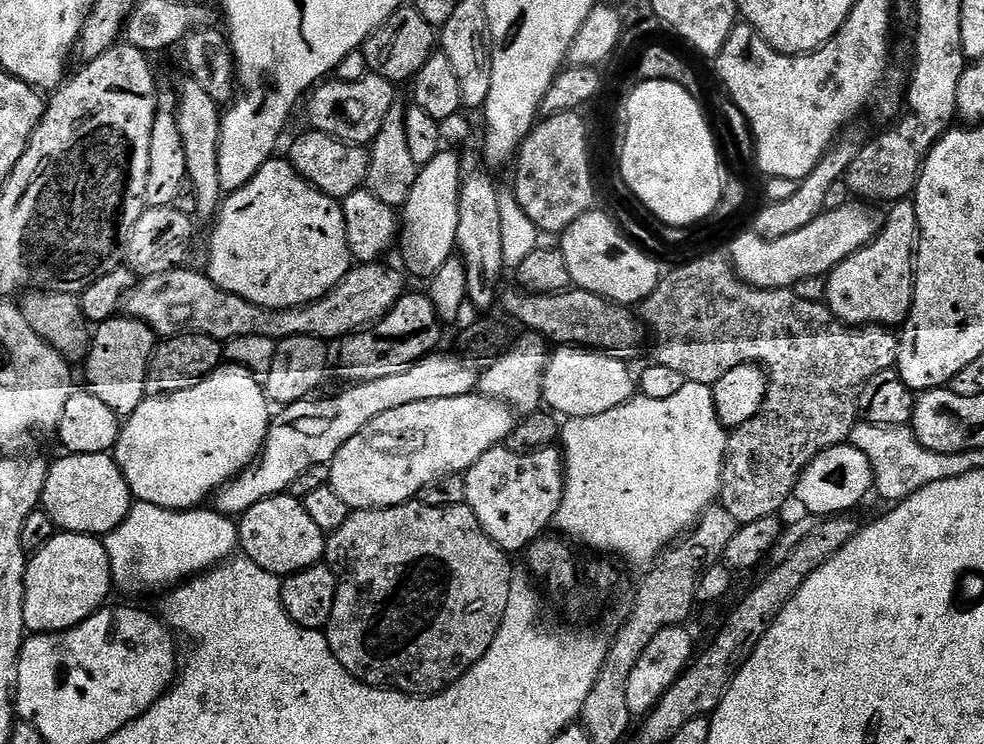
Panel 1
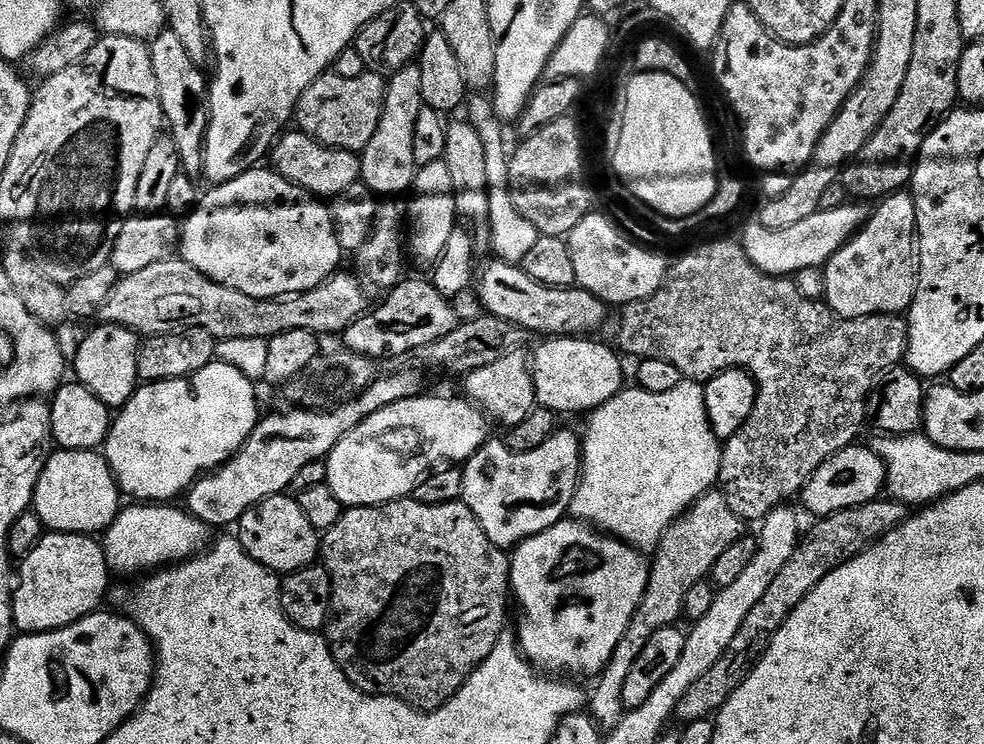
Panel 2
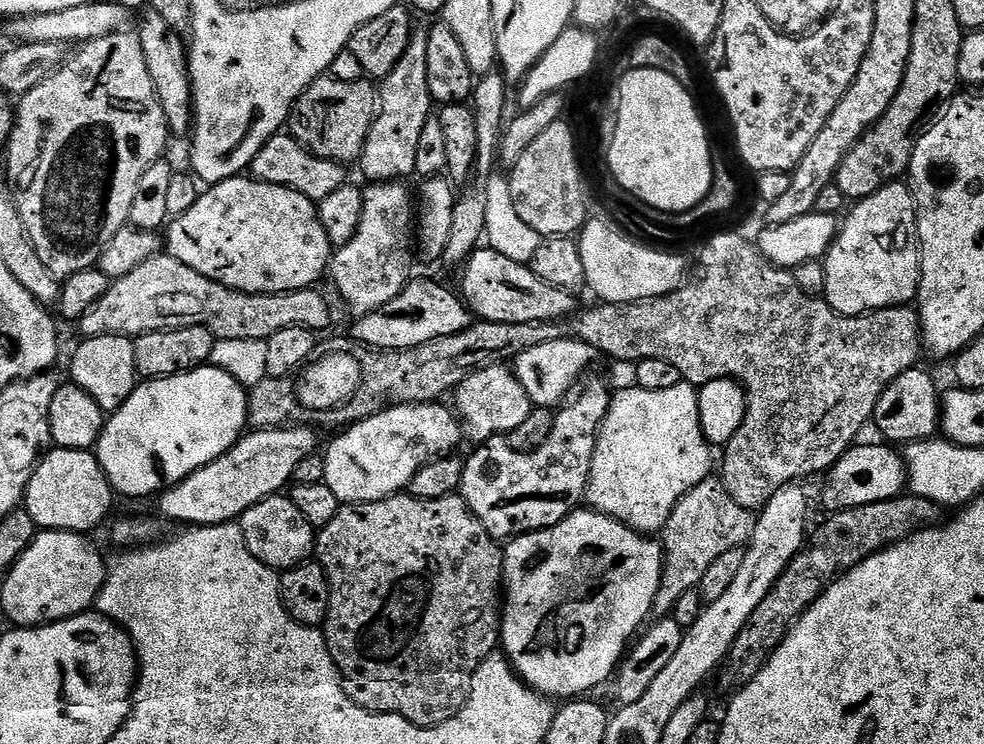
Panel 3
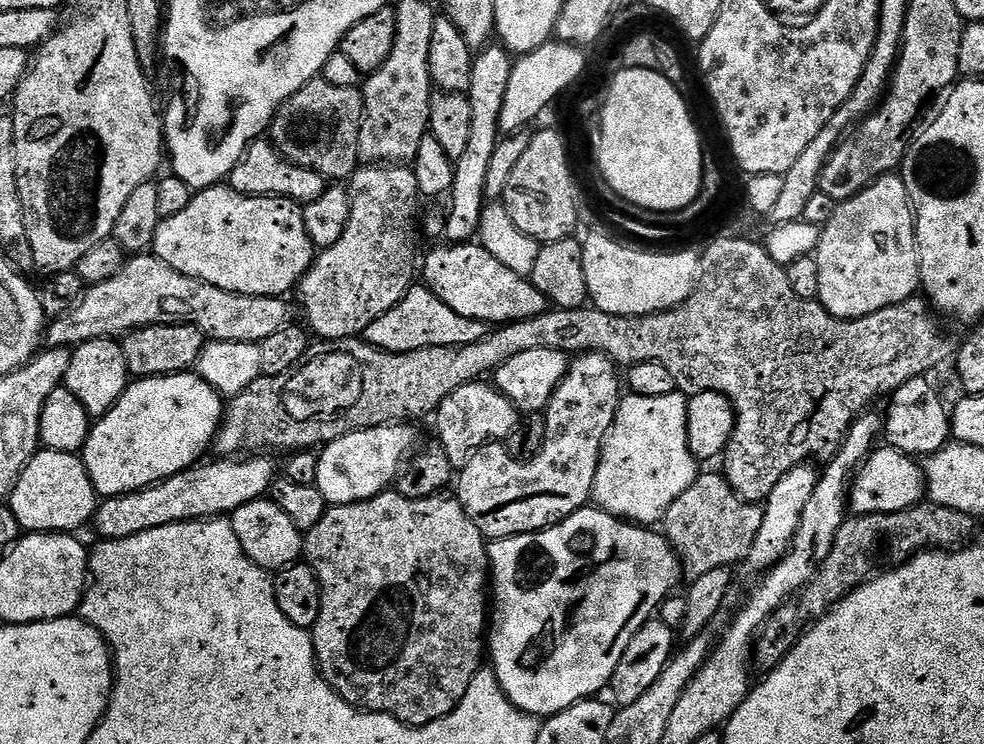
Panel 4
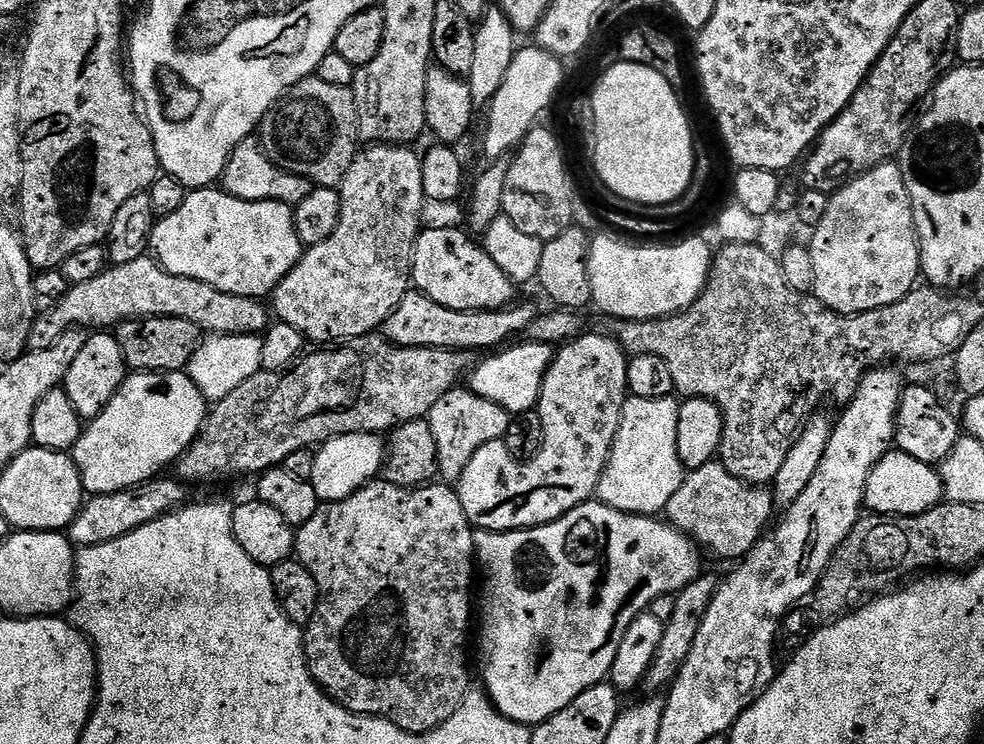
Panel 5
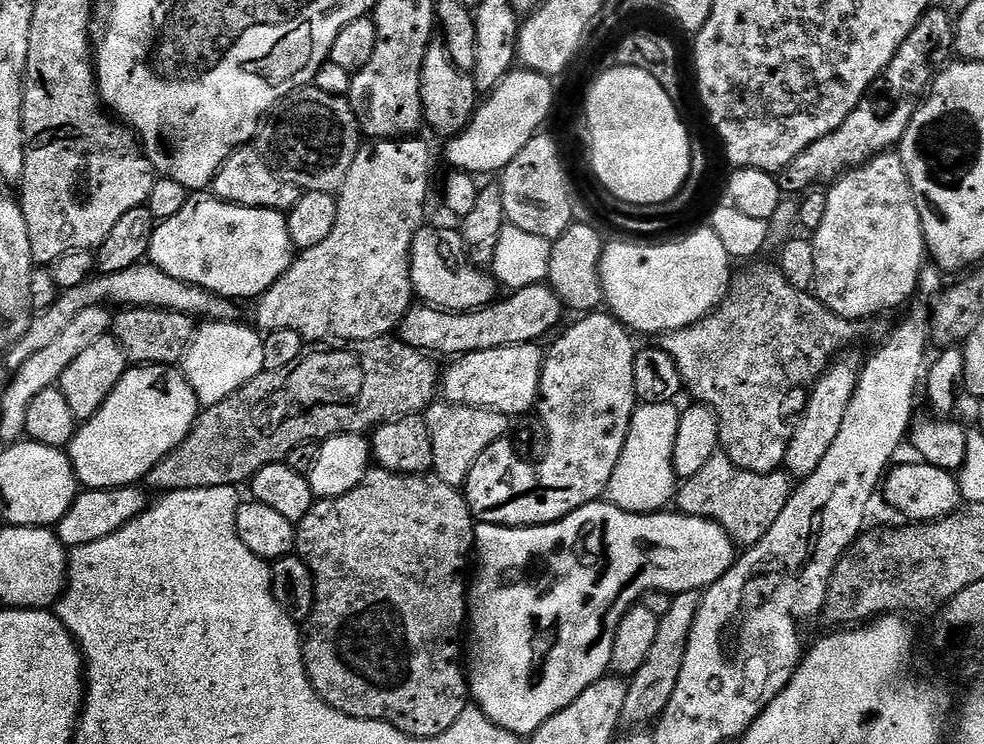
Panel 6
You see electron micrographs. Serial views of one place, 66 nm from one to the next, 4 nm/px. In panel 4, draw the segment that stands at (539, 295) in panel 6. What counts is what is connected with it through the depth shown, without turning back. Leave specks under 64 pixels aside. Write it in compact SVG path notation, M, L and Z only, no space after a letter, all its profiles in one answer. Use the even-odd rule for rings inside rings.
M425 285L410 287L401 302L374 320L362 333L363 339L388 352L406 352L428 346L458 346L480 341L488 333L486 323L460 316Z

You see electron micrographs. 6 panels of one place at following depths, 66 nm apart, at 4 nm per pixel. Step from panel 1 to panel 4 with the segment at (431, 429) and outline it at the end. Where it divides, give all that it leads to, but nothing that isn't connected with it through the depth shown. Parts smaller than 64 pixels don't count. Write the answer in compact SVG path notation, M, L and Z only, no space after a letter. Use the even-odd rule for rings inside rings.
M395 422L354 431L326 444L318 456L315 483L326 502L332 506L344 506L369 500L387 491L398 478L402 462L409 457L408 452L416 442L416 432L412 427Z

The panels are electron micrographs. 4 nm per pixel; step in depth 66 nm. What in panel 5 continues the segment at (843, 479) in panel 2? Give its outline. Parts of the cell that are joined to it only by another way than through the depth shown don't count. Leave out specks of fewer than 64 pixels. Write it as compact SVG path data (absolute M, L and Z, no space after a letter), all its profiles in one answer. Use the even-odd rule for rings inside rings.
M890 450L870 470L870 478L864 491L864 508L877 516L917 516L936 507L945 499L944 483L940 481L939 471L918 458L899 450Z

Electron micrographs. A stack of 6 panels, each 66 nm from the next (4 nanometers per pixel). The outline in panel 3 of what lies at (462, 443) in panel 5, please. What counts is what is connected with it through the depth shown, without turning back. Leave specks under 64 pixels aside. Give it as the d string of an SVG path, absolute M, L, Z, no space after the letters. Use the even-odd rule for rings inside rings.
M504 364L474 372L457 386L453 398L463 433L467 439L476 441L476 444L494 436L508 435L518 428L534 409L516 375Z

